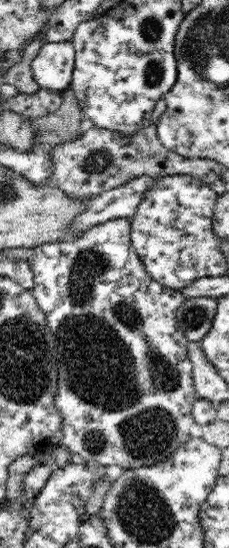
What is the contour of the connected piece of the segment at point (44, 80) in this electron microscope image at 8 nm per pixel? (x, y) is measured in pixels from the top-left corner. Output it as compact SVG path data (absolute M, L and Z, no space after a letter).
M72 41L46 42L31 61L34 81L41 88L63 91L71 87L75 63Z

